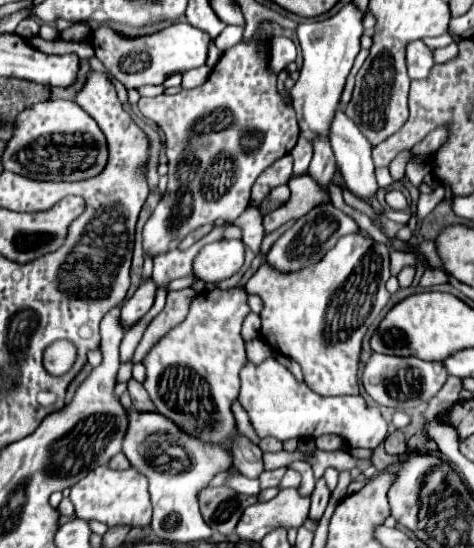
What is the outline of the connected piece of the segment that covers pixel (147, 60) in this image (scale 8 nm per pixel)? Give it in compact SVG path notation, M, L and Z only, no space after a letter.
M176 22L158 34L140 36L140 38L124 38L110 26L100 26L94 30L92 36L92 48L96 52L96 58L102 60L106 70L122 82L126 88L140 88L146 84L162 84L168 76L180 72L188 72L192 68L198 68L206 64L206 52L208 52L210 36L188 22Z

